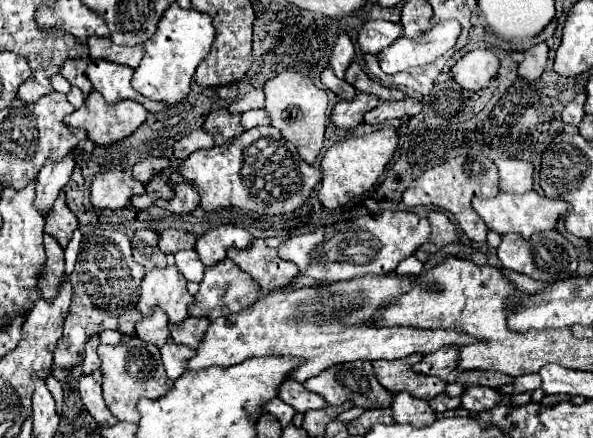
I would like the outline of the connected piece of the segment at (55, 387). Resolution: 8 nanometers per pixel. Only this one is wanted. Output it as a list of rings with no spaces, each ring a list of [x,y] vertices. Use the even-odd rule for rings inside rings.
[[[50,375],[50,377],[46,379],[46,387],[50,389],[52,397],[56,399],[56,411],[58,411],[58,415],[62,415],[62,385]]]

